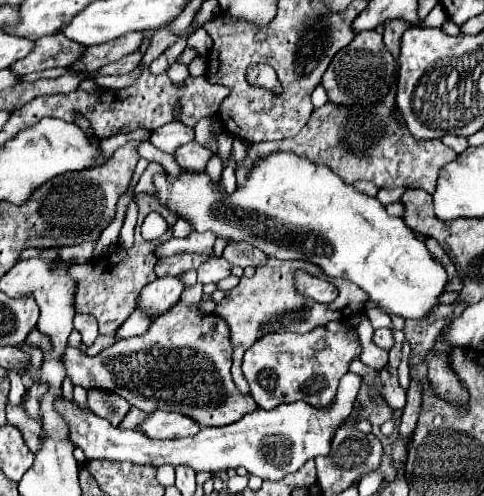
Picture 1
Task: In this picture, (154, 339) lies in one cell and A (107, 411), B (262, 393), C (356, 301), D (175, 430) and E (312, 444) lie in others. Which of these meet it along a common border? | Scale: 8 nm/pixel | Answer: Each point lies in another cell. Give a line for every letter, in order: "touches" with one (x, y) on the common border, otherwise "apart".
A: touches (113, 391)
B: touches (254, 401)
C: touches (231, 354)
D: touches (178, 412)
E: touches (231, 422)

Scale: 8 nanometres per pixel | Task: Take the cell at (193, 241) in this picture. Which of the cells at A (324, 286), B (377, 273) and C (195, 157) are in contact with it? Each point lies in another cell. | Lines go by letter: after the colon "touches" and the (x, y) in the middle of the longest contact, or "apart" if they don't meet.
A: apart
B: touches (206, 230)
C: apart

